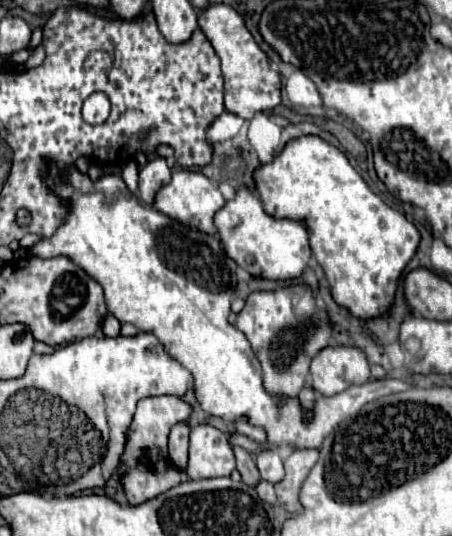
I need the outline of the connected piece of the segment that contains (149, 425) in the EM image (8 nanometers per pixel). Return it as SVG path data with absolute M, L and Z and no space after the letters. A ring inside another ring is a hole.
M179 396L145 398L143 402L139 402L135 418L131 422L131 430L127 432L127 446L121 460L121 464L129 466L123 476L123 488L131 504L155 498L167 492L169 488L177 486L179 482L187 480L185 472L177 472L167 466L167 436L175 424L187 422L189 416L191 416L191 404L187 404Z

